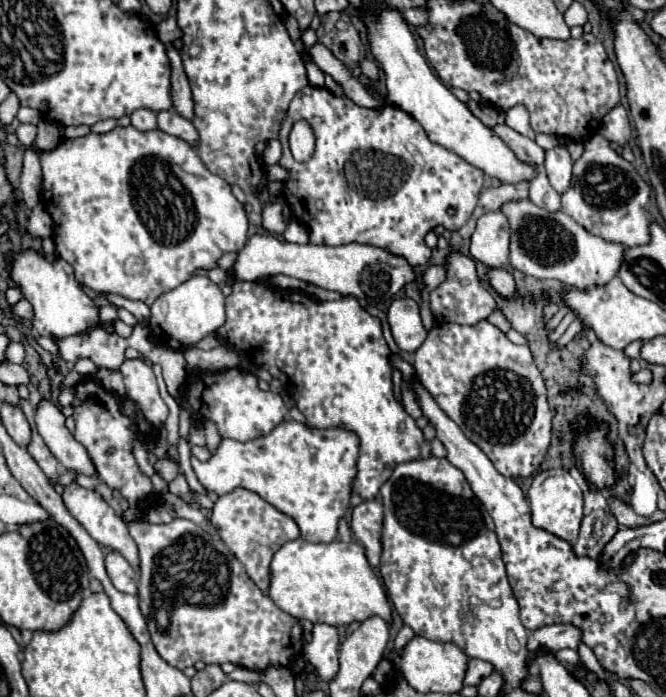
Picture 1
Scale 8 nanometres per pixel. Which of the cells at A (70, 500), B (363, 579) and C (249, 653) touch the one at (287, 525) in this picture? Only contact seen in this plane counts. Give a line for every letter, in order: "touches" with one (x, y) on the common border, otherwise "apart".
A: apart
B: touches (271, 560)
C: touches (237, 559)

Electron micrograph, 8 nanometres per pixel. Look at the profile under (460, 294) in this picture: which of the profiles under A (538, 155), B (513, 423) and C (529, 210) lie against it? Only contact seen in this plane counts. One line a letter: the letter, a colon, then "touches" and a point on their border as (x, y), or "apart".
A: apart
B: touches (460, 324)
C: apart

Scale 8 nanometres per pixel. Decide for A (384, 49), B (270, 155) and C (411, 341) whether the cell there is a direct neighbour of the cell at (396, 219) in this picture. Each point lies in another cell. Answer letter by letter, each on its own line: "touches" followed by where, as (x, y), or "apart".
A: touches (438, 143)
B: touches (281, 149)
C: apart

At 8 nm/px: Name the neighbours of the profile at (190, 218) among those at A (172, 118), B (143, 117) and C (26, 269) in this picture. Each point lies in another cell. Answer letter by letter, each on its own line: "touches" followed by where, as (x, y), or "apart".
A: touches (177, 137)
B: touches (142, 131)
C: touches (73, 273)

